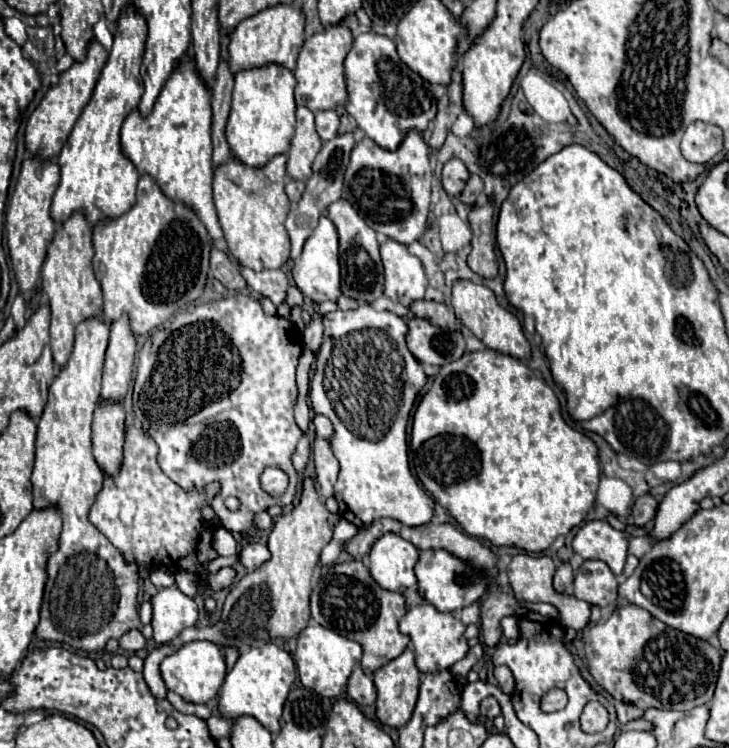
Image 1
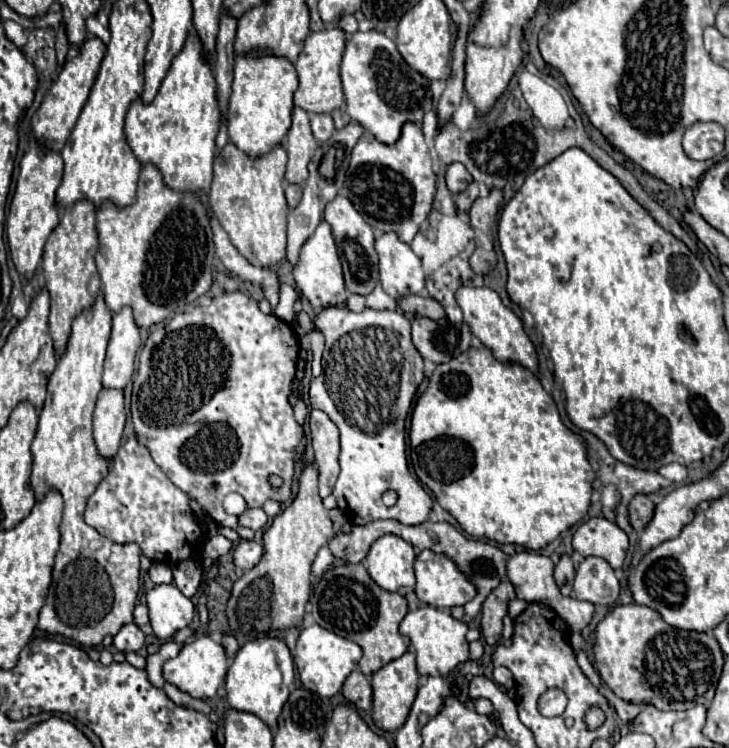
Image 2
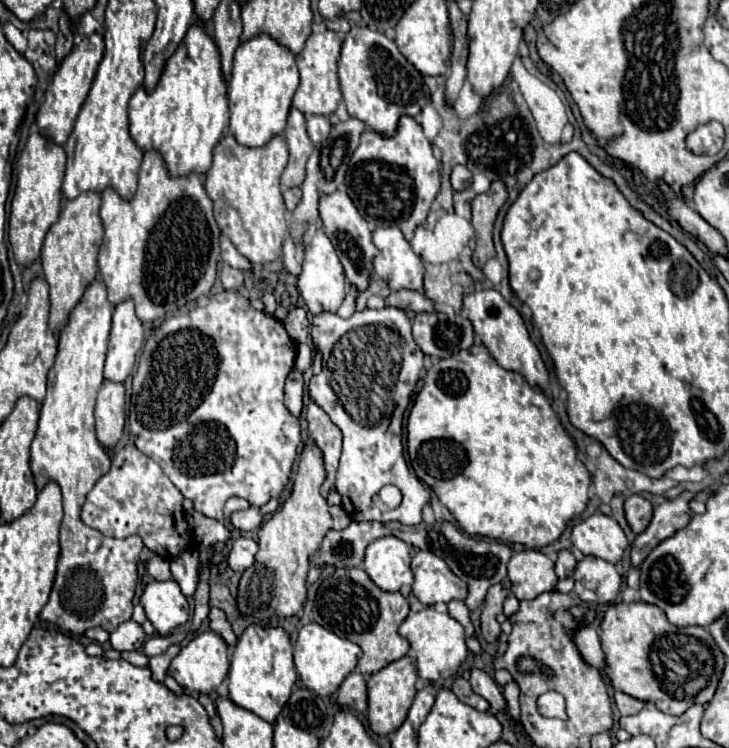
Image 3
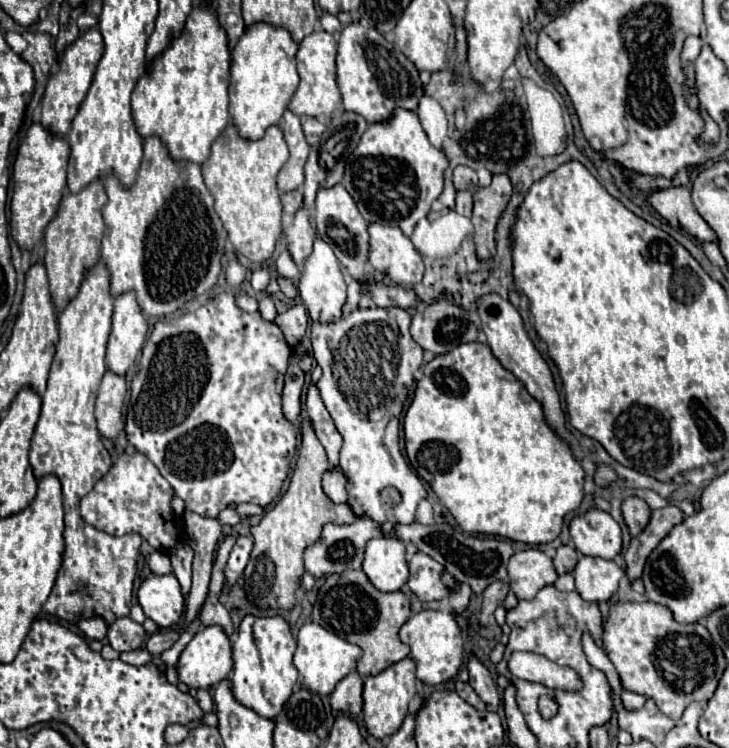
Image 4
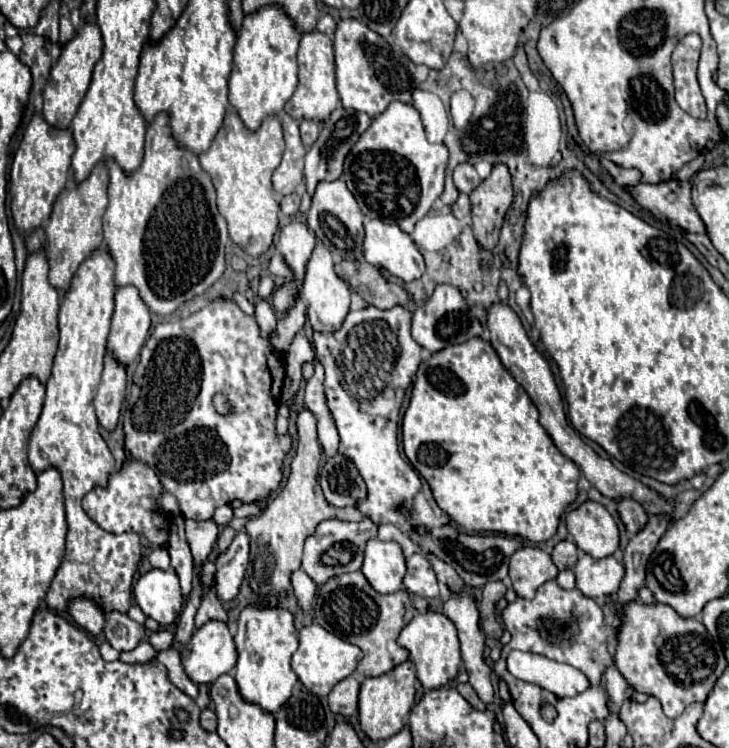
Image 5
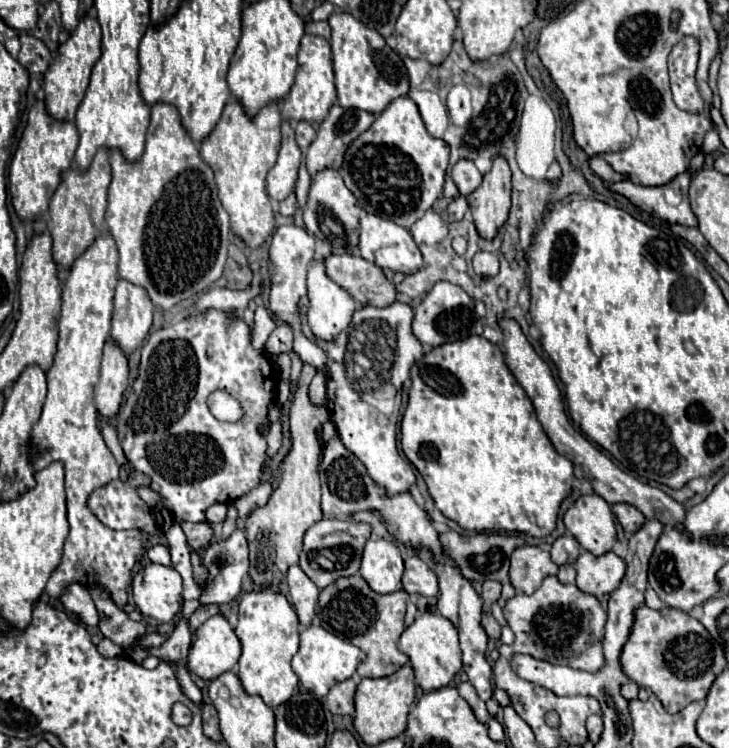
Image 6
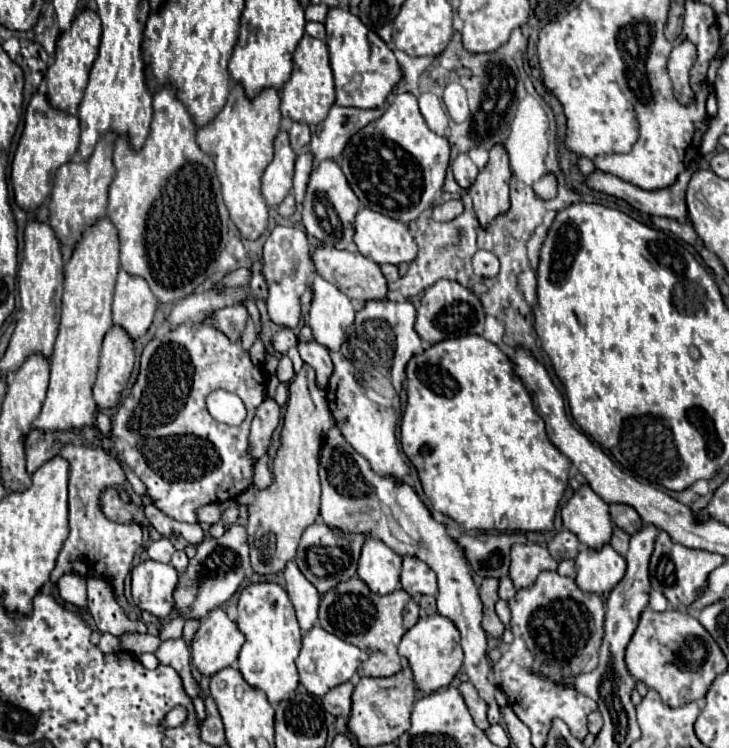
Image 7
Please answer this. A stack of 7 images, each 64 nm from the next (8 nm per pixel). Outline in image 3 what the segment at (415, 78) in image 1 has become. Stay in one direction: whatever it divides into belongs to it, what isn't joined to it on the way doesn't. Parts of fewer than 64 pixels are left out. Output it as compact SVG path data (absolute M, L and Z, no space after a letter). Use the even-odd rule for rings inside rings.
M352 28L342 42L338 78L350 116L360 118L370 130L392 136L402 114L416 116L430 98L422 74L400 54L396 44L382 32Z

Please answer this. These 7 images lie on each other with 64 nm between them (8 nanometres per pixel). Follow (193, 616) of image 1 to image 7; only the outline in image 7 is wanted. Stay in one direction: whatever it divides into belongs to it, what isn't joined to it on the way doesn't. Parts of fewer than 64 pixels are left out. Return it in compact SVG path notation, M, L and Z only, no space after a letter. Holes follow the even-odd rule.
M148 558L132 568L132 600L140 610L166 618L172 612L172 590L176 582L178 572L172 564Z

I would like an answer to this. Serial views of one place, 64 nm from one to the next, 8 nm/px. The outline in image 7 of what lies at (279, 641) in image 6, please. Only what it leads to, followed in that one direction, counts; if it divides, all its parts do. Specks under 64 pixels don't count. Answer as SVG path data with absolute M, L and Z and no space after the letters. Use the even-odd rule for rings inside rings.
M270 580L248 584L240 592L238 600L238 626L246 636L240 650L238 668L250 686L258 686L266 692L272 704L289 698L298 688L296 658L302 644L302 632L286 590Z

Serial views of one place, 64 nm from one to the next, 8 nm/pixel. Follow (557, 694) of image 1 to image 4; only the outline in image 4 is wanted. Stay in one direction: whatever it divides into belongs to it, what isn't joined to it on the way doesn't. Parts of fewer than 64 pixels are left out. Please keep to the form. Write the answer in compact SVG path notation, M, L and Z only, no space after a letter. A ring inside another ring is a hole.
M544 696L544 698L540 698L538 710L540 710L540 714L542 714L546 720L550 720L550 718L558 712L558 706L556 706L556 702L552 702L552 698Z

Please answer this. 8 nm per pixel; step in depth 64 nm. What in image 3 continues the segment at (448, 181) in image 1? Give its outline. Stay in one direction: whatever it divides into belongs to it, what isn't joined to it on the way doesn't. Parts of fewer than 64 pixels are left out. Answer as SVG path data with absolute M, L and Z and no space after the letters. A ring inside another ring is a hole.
M454 166L452 170L452 188L454 190L466 190L472 184L472 172L466 166Z

